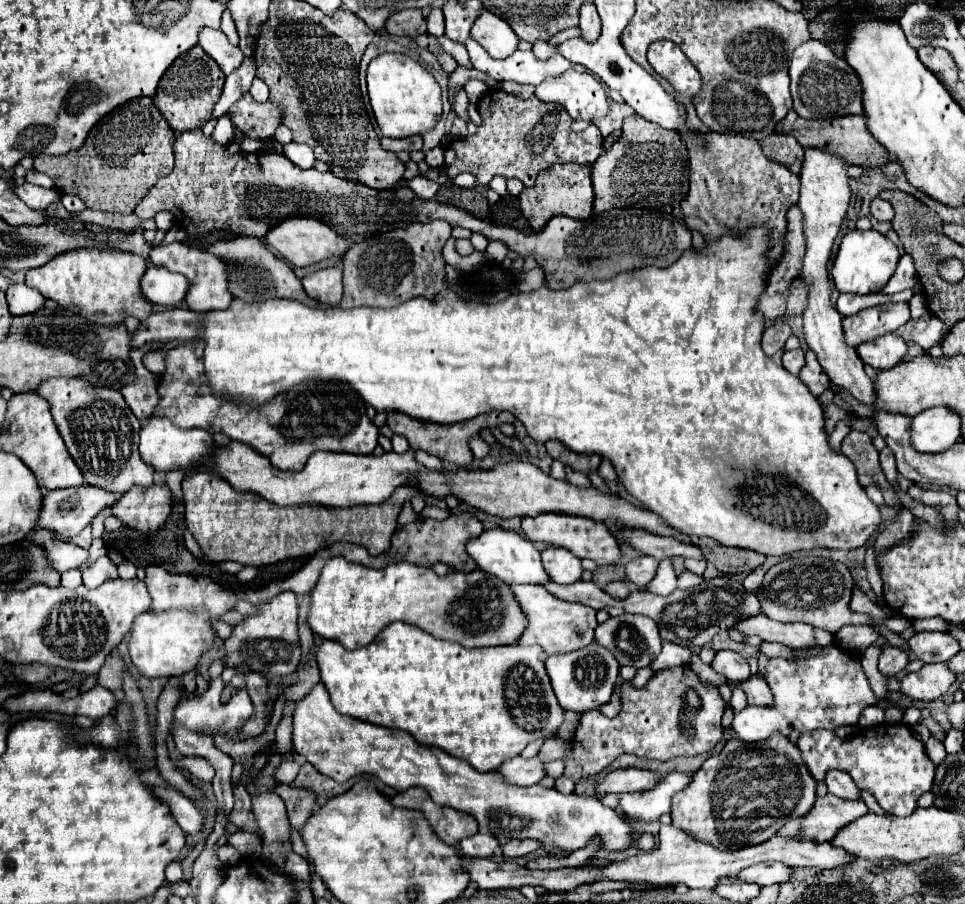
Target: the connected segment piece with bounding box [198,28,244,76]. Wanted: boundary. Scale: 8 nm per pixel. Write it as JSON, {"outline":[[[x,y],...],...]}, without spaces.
{"outline":[[[204,28],[200,32],[200,42],[198,42],[206,54],[210,54],[218,66],[222,68],[225,76],[228,76],[242,64],[244,54],[238,46],[232,46],[222,30],[212,30]]]}

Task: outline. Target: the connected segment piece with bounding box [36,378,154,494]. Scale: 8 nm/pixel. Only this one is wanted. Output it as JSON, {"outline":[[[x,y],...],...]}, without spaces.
{"outline":[[[56,378],[40,384],[36,392],[50,402],[58,432],[86,484],[124,494],[132,486],[150,486],[154,482],[154,468],[138,454],[140,420],[126,406],[118,390],[96,388],[82,378]]]}

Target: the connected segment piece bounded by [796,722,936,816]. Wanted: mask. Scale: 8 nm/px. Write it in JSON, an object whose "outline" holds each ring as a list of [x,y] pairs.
{"outline":[[[880,724],[860,734],[842,740],[834,732],[804,732],[796,746],[802,752],[802,760],[816,782],[824,782],[828,770],[842,770],[852,776],[860,790],[868,790],[878,804],[894,816],[908,816],[918,808],[918,798],[932,790],[934,764],[928,758],[924,744],[914,738],[912,730],[904,724]]]}

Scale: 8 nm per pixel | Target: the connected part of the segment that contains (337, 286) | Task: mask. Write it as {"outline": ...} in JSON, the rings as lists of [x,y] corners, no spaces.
{"outline":[[[338,266],[312,272],[302,278],[306,294],[322,304],[338,306],[342,298],[342,270]]]}

